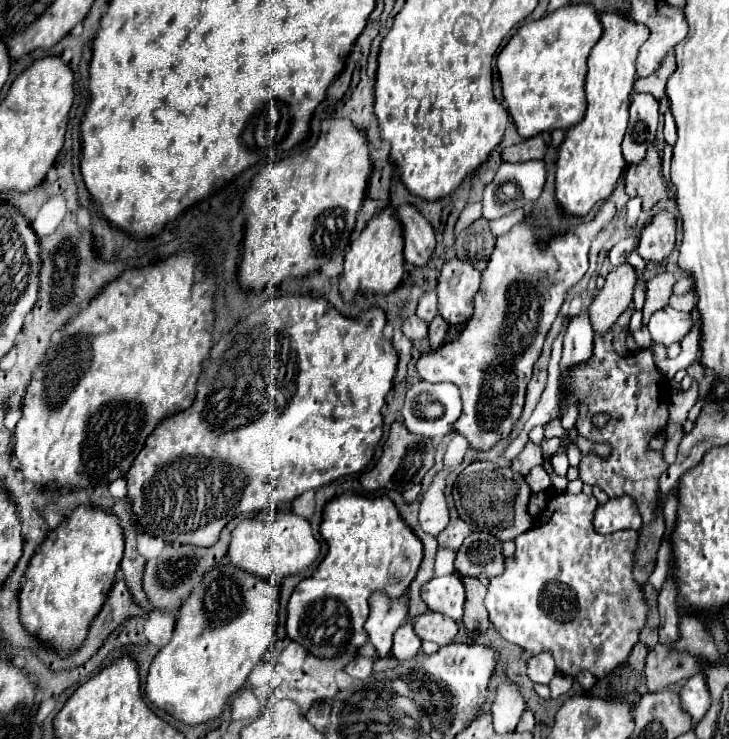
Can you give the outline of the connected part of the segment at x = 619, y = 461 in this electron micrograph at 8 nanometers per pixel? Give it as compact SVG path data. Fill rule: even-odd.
M612 326L608 334L594 334L592 362L588 362L588 366L580 366L580 370L572 374L572 394L580 402L576 420L578 434L592 442L612 444L612 454L606 460L594 454L584 454L580 462L580 478L590 486L600 484L610 498L632 494L642 514L642 522L650 524L656 508L658 478L666 472L668 464L662 454L648 450L648 442L668 424L670 386L666 376L658 372L650 352L630 352L622 356L614 350L612 342L618 332L620 326ZM594 412L608 412L610 422L604 428L594 428L590 422Z

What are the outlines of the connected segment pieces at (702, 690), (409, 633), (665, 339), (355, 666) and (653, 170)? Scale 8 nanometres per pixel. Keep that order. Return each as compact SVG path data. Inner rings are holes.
M702 670L686 680L686 684L680 688L680 698L684 710L688 710L688 714L692 716L692 722L700 722L700 718L704 718L708 706L712 704L710 702L712 696L708 694L708 684L706 684L706 674Z
M402 624L396 634L394 634L394 644L392 644L392 656L396 660L410 660L418 654L422 640L414 632L412 624Z
M664 306L650 316L648 330L652 334L652 340L670 346L674 342L680 342L692 330L692 314Z
M356 656L352 662L348 662L346 672L354 678L368 678L372 674L372 666L374 666L374 658L364 658L364 656Z
M656 144L648 148L648 156L642 162L628 166L624 180L628 196L640 196L644 211L652 209L656 202L670 198L670 190L660 178L660 152Z

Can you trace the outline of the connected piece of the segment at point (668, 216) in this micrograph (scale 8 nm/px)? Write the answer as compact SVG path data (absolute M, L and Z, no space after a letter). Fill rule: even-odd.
M662 212L644 224L636 248L644 260L662 262L670 256L676 242L676 220L676 214Z

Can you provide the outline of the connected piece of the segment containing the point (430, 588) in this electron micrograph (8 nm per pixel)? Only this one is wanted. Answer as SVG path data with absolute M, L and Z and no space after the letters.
M456 572L434 576L430 582L422 586L422 600L428 604L432 612L440 612L458 622L462 618L464 606L462 578Z

